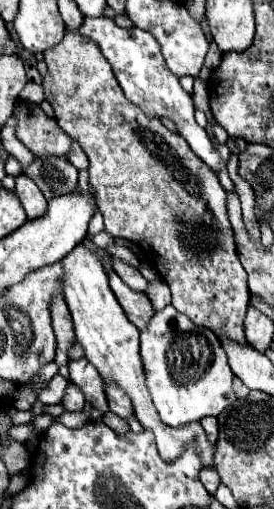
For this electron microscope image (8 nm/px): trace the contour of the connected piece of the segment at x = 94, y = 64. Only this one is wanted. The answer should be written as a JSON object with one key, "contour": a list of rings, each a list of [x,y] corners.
{"contour":[[[68,29],[64,39],[44,53],[44,61],[48,65],[48,73],[42,81],[46,101],[54,107],[60,129],[78,141],[90,159],[90,185],[96,193],[98,209],[104,215],[106,231],[152,251],[156,257],[154,269],[168,283],[172,305],[178,311],[188,315],[196,325],[208,327],[218,337],[250,345],[244,337],[244,317],[250,301],[248,275],[238,261],[228,221],[226,191],[216,173],[206,169],[202,159],[194,157],[184,137],[166,129],[160,119],[150,119],[138,105],[130,105],[100,47],[82,37],[78,29]]]}

